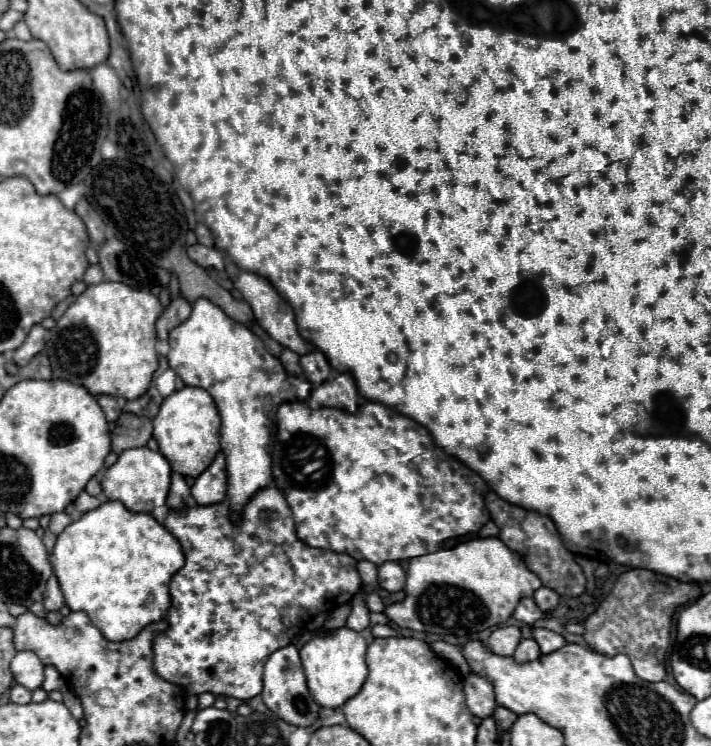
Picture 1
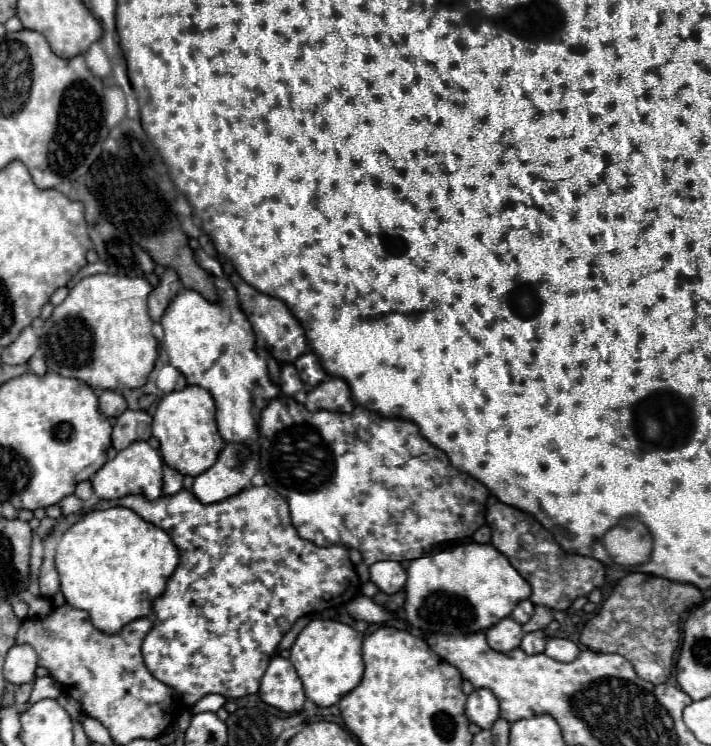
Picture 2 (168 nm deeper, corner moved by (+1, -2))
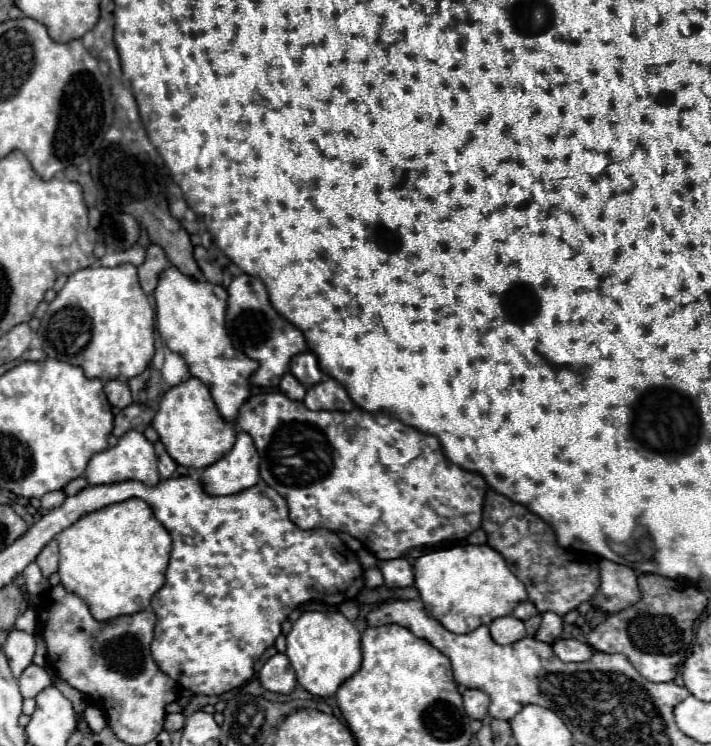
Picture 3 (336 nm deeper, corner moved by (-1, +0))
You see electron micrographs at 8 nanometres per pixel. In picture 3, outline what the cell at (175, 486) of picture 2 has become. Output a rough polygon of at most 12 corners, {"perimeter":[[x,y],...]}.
{"perimeter":[[155,442],[161,478],[171,478],[177,464],[165,452],[163,444]]}

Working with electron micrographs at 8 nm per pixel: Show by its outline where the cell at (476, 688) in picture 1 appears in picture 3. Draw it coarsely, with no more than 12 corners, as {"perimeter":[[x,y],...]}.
{"perimeter":[[467,690],[463,706],[471,718],[487,714],[489,698],[481,690]]}

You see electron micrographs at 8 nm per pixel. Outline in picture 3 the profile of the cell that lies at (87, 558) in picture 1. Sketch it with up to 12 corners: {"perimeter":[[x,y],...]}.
{"perimeter":[[141,498],[57,534],[99,622],[147,610],[171,536]]}

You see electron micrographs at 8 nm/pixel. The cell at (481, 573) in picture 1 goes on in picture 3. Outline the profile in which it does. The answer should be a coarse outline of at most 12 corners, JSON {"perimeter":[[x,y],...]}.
{"perimeter":[[487,544],[417,558],[427,612],[457,634],[509,616],[523,582]]}

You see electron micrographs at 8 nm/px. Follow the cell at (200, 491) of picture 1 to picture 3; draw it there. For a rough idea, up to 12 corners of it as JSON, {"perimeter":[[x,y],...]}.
{"perimeter":[[247,432],[201,474],[209,494],[259,482],[259,454]]}

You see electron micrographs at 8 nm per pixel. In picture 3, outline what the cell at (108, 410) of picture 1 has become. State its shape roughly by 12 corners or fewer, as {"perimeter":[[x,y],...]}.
{"perimeter":[[117,378],[105,382],[105,394],[113,406],[133,402],[129,386]]}

